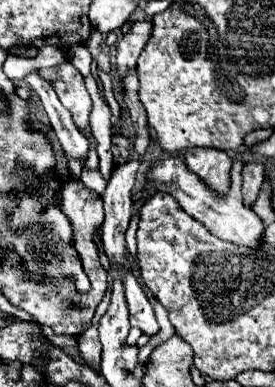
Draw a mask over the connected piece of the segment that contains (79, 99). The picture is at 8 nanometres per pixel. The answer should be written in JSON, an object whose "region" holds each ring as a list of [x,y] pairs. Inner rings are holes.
{"region":[[[71,62],[58,64],[53,67],[40,69],[39,73],[51,82],[61,104],[73,114],[73,122],[87,138],[91,138],[89,116],[93,110],[93,100],[85,88],[85,80]]]}

